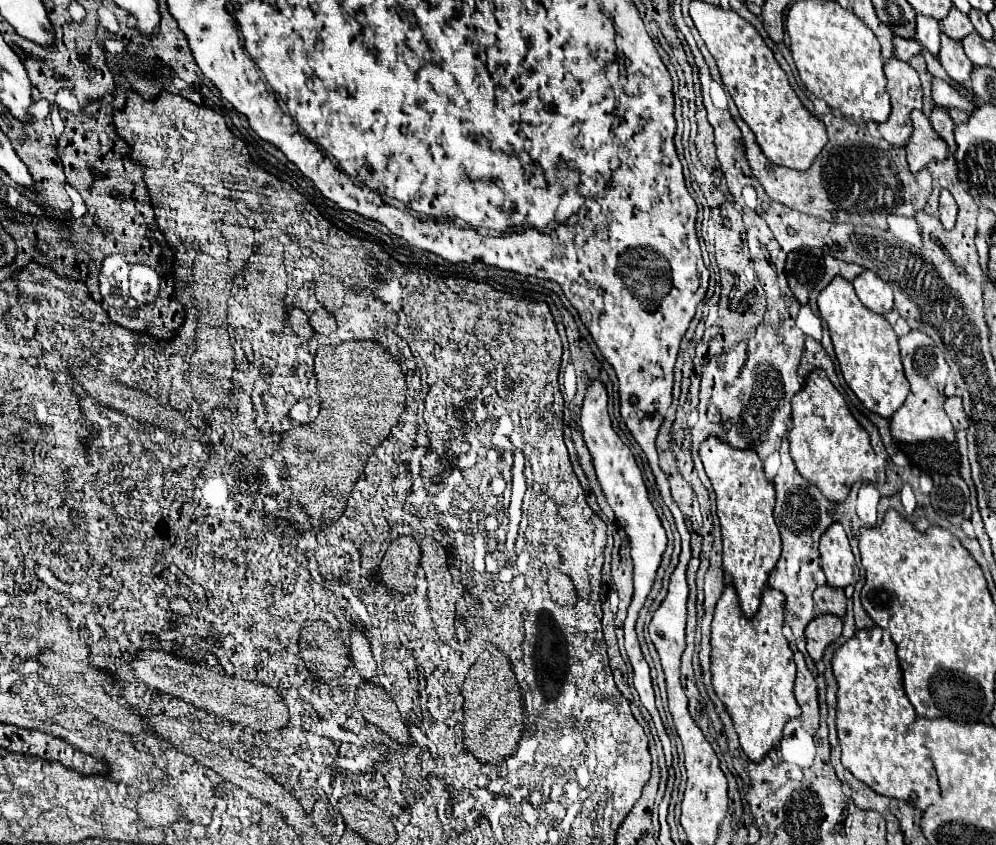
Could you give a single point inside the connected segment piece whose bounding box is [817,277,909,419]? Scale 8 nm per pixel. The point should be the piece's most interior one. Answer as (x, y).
(865, 344)

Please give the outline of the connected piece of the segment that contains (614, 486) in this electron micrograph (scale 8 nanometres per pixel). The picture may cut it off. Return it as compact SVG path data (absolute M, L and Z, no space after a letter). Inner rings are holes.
M591 381L591 385L587 387L587 395L585 395L583 407L581 407L581 429L583 429L583 439L585 439L585 443L587 443L589 451L591 451L595 473L597 473L597 479L599 479L599 483L603 487L603 493L605 493L609 505L611 505L611 509L615 511L617 521L627 531L629 541L631 541L631 557L633 557L633 565L635 565L635 595L633 595L633 601L629 605L627 619L625 619L625 625L623 625L625 649L627 649L629 661L633 665L633 673L635 673L633 685L635 685L635 689L637 689L637 693L641 697L641 703L651 713L657 735L659 735L659 739L663 743L665 757L671 757L671 743L669 743L669 737L667 737L665 727L661 723L659 711L655 707L651 671L649 671L649 665L647 665L647 661L645 661L645 657L641 653L637 633L635 633L635 621L637 621L639 609L643 607L643 603L645 603L645 599L647 599L647 595L651 591L655 573L659 569L661 555L663 555L663 551L667 547L667 535L665 535L665 529L661 525L661 519L659 519L657 511L653 509L653 505L649 501L649 491L645 487L643 475L641 475L641 471L639 471L639 467L635 463L633 453L629 451L627 445L623 445L619 435L611 427L611 419L609 419L609 411L607 411L607 391L605 391L605 385L601 381Z

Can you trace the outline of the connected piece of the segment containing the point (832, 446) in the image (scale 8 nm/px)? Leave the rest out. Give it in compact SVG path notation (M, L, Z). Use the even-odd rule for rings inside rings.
M813 369L805 379L803 389L793 397L793 429L789 431L789 445L791 445L791 457L801 477L817 485L819 491L831 501L843 501L855 481L877 483L885 477L885 465L877 459L875 451L871 449L867 431L849 413L843 395L833 387L823 369Z

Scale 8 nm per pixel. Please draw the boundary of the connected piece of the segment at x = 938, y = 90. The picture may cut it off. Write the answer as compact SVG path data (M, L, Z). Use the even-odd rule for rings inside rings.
M933 79L933 89L931 89L931 95L933 95L933 101L939 109L959 109L959 111L965 111L965 113L973 113L977 109L977 105L971 101L969 95L961 95L953 85L949 85L947 81L943 79Z

